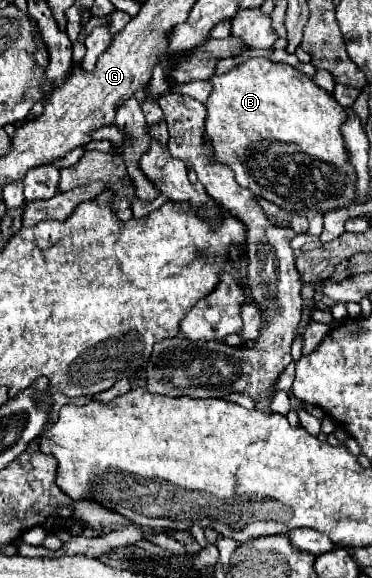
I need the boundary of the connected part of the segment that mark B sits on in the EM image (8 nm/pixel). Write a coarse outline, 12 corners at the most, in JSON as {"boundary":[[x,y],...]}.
{"boundary":[[286,63],[210,77],[204,143],[294,213],[354,199],[344,107]]}

